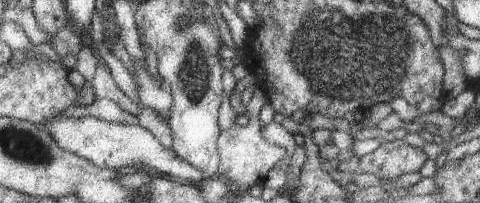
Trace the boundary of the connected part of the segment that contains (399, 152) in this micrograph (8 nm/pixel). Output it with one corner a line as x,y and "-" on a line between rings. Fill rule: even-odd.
402,140
385,141
375,152
363,158
356,155
340,161
338,170
347,174
373,174
380,180
395,180
403,174
419,173
429,156
421,149
406,145

